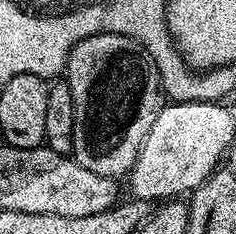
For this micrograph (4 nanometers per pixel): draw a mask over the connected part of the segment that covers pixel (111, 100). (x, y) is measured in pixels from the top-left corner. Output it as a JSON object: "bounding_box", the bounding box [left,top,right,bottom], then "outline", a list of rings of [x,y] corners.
{"bounding_box":[64,34,164,177],"outline":[[[92,34],[70,51],[64,82],[72,94],[74,107],[74,160],[80,162],[84,170],[92,170],[92,174],[125,177],[140,154],[140,146],[144,146],[144,138],[148,138],[148,130],[152,130],[152,122],[156,122],[164,106],[162,79],[152,58],[140,44],[124,34]]]}

